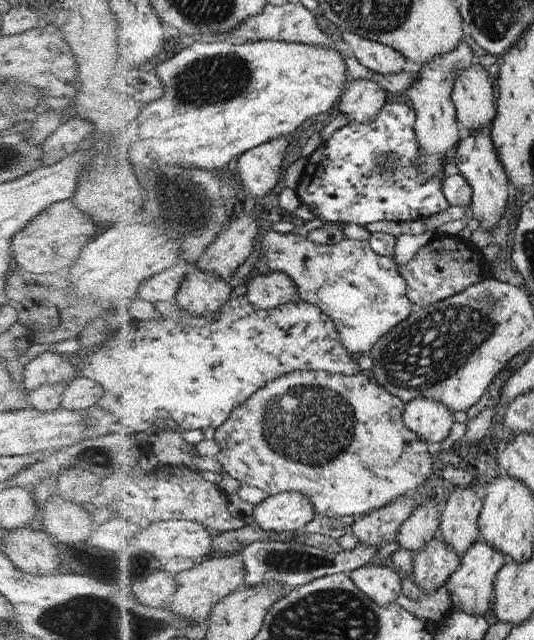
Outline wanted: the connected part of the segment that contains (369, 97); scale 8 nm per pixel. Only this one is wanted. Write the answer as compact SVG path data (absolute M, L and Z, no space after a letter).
M359 79L352 81L343 94L339 110L349 115L351 124L369 124L385 104L385 89L373 79Z

